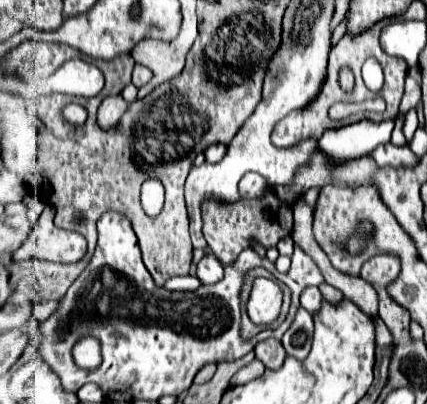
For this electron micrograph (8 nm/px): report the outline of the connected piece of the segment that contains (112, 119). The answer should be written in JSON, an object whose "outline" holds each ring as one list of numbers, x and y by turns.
{"outline":[[109,96,101,102,101,112,97,112,97,122,101,128,113,128,123,112,127,110,127,102,121,96]]}

